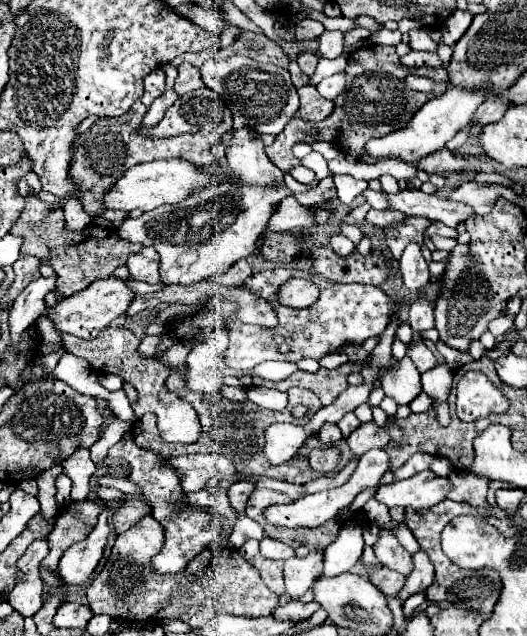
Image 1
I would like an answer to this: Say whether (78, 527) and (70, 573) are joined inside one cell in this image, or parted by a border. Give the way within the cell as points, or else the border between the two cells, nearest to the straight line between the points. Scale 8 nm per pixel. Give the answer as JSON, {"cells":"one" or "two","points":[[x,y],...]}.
{"cells":"two","points":[[58,577],[59,561],[64,552],[72,544],[85,540],[90,535],[90,532],[94,531],[101,512],[101,506],[98,506],[96,503]]}

